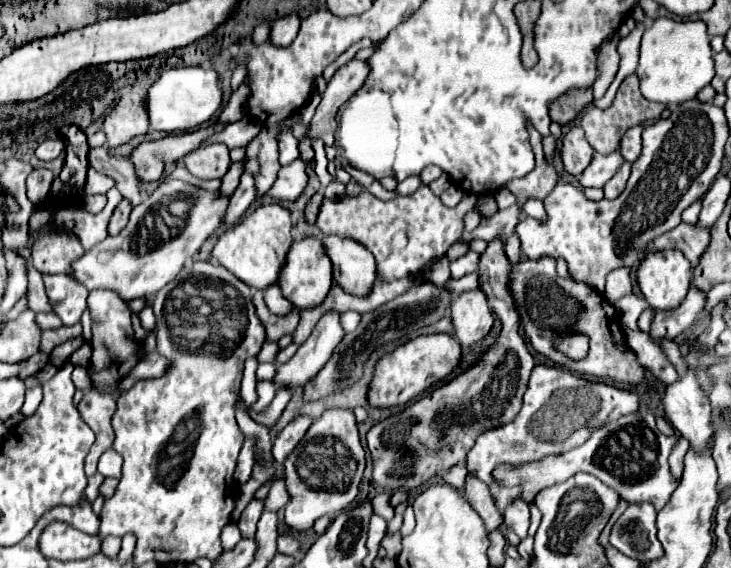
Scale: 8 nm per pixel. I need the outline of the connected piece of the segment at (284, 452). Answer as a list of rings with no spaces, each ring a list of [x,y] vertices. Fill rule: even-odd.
[[[298,416],[294,418],[292,424],[288,424],[274,440],[272,444],[272,456],[278,464],[282,464],[286,460],[286,456],[296,448],[296,444],[300,442],[300,438],[304,438],[308,426],[312,424],[312,418],[308,416]]]

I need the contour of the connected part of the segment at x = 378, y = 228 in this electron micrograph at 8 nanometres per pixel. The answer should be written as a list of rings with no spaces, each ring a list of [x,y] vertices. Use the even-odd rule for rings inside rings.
[[[420,186],[414,194],[398,196],[390,202],[382,202],[364,190],[358,198],[324,198],[316,218],[316,226],[324,236],[336,234],[342,238],[352,238],[366,246],[376,258],[378,278],[390,282],[406,276],[416,276],[432,260],[442,258],[448,248],[456,240],[460,240],[464,232],[464,214],[474,208],[474,202],[476,196],[466,192],[458,206],[448,208],[440,202],[438,196],[430,192],[428,186]],[[398,232],[400,238],[394,238],[394,234]]]

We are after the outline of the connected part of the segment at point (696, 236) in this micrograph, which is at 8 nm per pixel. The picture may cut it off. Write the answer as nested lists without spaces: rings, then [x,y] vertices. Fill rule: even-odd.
[[[680,224],[676,228],[672,228],[668,234],[662,234],[660,238],[654,238],[652,242],[648,242],[648,250],[650,252],[658,252],[658,250],[666,250],[666,248],[678,248],[692,264],[692,268],[698,266],[700,256],[704,254],[704,250],[708,248],[710,242],[710,230],[700,230],[692,224]]]

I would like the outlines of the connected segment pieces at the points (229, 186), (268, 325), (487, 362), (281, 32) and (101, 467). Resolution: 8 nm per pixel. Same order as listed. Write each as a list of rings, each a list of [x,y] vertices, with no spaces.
[[[245,160],[232,163],[226,175],[222,178],[222,184],[219,189],[220,196],[229,196],[237,188],[240,177],[244,172]]]
[[[258,290],[252,296],[254,308],[256,308],[256,316],[260,318],[260,322],[266,328],[266,338],[270,342],[278,342],[284,334],[294,334],[296,326],[298,326],[298,314],[288,314],[288,316],[274,316],[266,306],[264,306],[264,294]]]
[[[494,238],[482,254],[478,274],[480,290],[486,294],[492,310],[504,324],[500,340],[484,352],[468,372],[432,390],[426,398],[406,406],[404,412],[370,428],[366,440],[374,464],[372,480],[378,486],[392,492],[412,492],[420,488],[432,476],[462,462],[480,434],[512,422],[518,414],[530,372],[534,368],[534,358],[528,352],[524,336],[520,334],[520,314],[516,314],[516,304],[512,302],[512,292],[508,290],[508,272],[512,272],[512,264],[504,254],[502,240]]]
[[[298,14],[284,16],[284,18],[280,18],[280,20],[276,20],[276,22],[272,24],[272,28],[270,28],[270,38],[268,38],[268,40],[270,40],[274,46],[284,48],[284,46],[292,44],[292,40],[294,40],[296,34],[298,34],[298,28],[300,28],[300,18],[298,18]]]
[[[108,450],[108,452],[100,458],[100,462],[98,462],[98,472],[100,472],[104,478],[108,478],[108,476],[120,478],[120,468],[122,468],[122,458],[120,458],[114,450]]]

